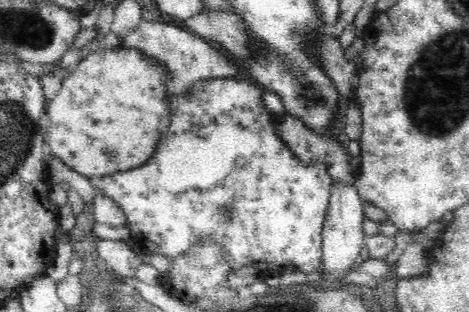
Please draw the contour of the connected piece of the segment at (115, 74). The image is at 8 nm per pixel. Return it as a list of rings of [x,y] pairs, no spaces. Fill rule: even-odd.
[[[117,46],[100,47],[72,67],[68,78],[61,82],[61,89],[46,104],[48,116],[48,155],[61,160],[69,169],[82,176],[104,176],[122,172],[144,164],[152,155],[159,136],[167,129],[168,118],[163,86],[162,67],[146,59],[141,52]]]

